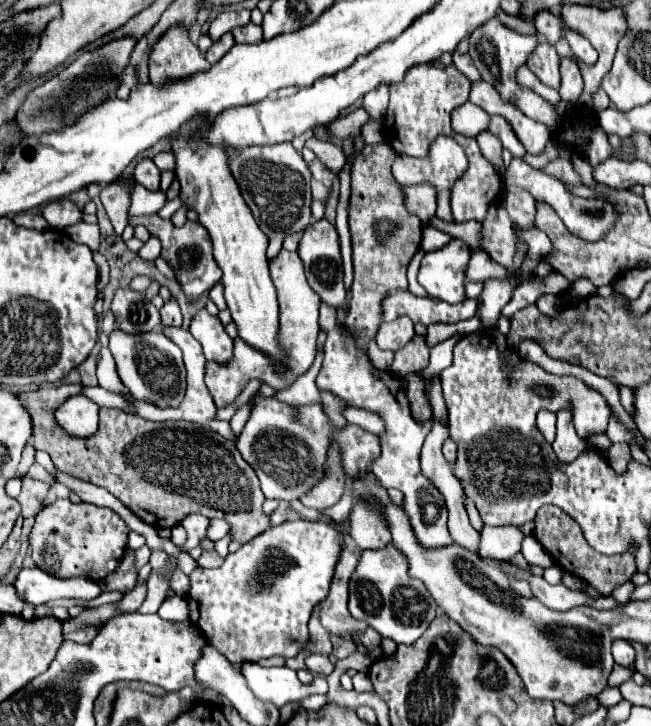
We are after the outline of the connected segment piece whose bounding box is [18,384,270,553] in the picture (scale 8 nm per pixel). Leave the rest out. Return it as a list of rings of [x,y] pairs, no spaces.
[[[82,384],[44,385],[18,395],[32,415],[34,447],[46,451],[58,471],[104,487],[156,529],[174,527],[192,513],[200,513],[208,519],[224,519],[232,535],[230,553],[270,527],[270,519],[262,511],[266,497],[254,469],[240,457],[236,445],[210,427],[190,421],[154,423],[138,415],[102,407],[96,435],[86,439],[70,437],[58,427],[54,409],[56,405],[60,407],[64,399],[81,394],[83,388]]]

